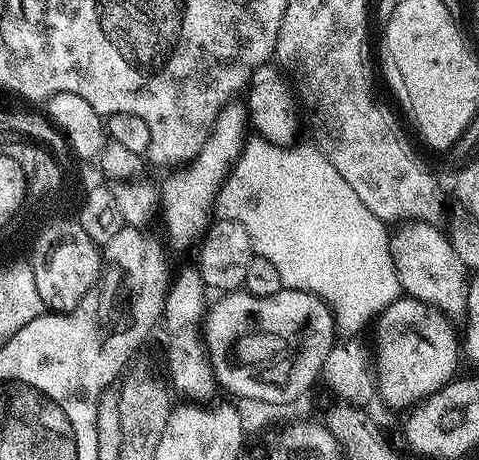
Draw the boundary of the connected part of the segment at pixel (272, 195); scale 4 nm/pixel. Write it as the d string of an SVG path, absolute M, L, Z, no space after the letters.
M260 137L246 138L245 148L217 194L215 211L220 218L235 221L247 229L254 255L267 257L267 261L275 265L282 288L306 291L319 297L333 315L336 334L357 337L382 308L403 295L393 264L391 231L371 209L367 209L367 205L363 205L363 201L359 201L355 189L339 177L339 169L327 161L316 145L297 146L281 146Z

